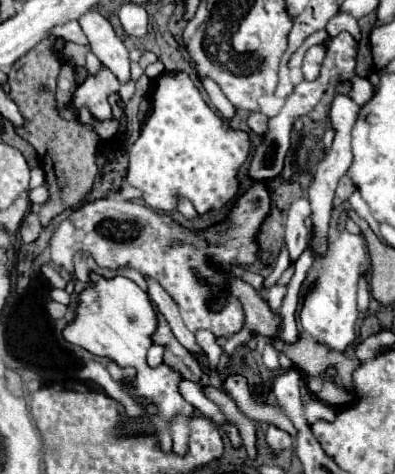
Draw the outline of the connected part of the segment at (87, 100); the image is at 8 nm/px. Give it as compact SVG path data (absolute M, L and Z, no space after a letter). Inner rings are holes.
M101 65L95 75L87 75L87 79L75 87L71 95L73 111L79 113L83 107L87 107L97 121L113 119L109 95L119 91L119 85L119 79L105 65Z

